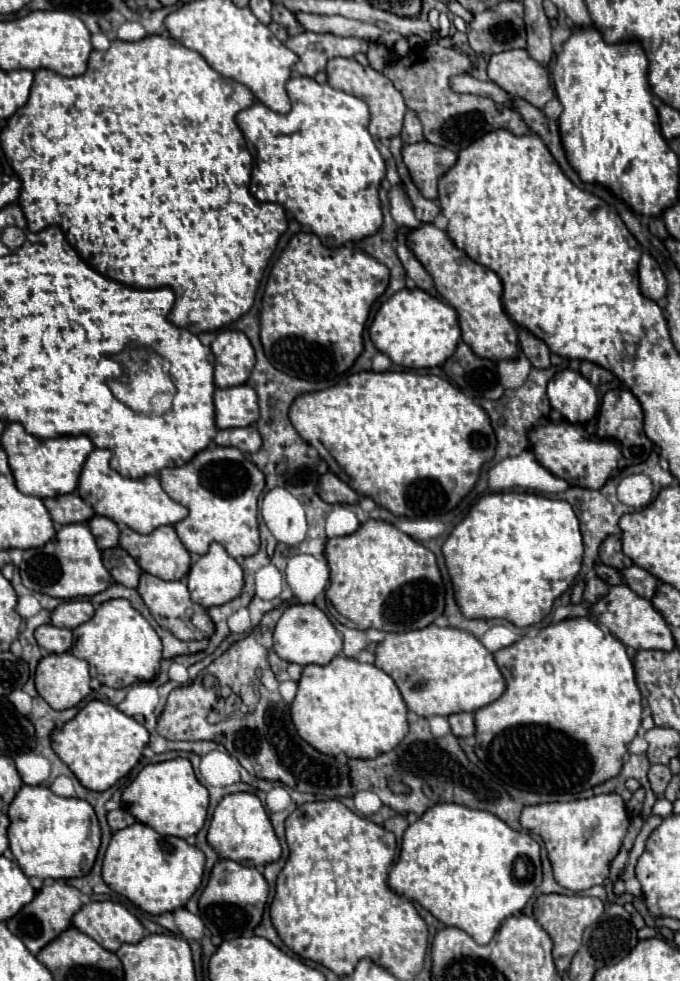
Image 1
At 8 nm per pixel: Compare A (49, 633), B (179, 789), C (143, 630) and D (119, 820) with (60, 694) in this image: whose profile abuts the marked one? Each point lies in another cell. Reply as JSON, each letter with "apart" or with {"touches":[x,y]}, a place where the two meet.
{"A":{"touches":[56,652]},"B":"apart","C":{"touches":[85,660]},"D":"apart"}

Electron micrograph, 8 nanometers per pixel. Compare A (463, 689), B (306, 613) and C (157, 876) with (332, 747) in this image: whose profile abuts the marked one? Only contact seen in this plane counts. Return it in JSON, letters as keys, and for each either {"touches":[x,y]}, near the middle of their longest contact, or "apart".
{"A":{"touches":[395,684]},"B":{"touches":[322,664]},"C":"apart"}

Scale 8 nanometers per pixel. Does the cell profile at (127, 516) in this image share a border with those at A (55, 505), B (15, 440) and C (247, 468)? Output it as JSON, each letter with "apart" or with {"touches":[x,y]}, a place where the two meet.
{"A":{"touches":[85,501]},"B":{"touches":[81,468]},"C":{"touches":[173,500]}}

